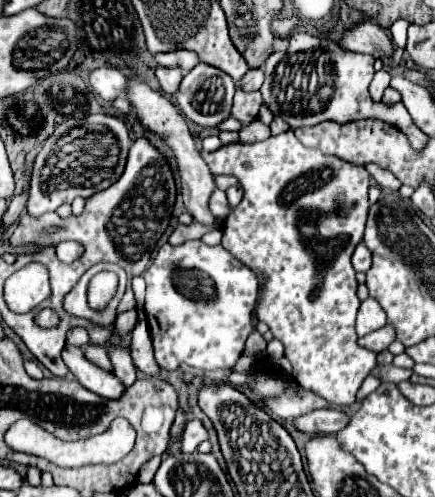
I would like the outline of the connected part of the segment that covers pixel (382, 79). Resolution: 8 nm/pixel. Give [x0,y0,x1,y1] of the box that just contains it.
[369,70,391,100]

